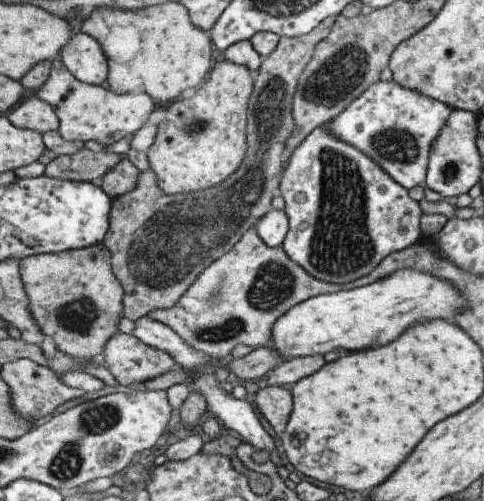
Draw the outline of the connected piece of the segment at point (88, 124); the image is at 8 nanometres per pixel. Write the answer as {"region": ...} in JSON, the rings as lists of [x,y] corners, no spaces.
{"region":[[[59,55],[51,59],[47,79],[37,89],[36,95],[53,108],[58,119],[57,132],[64,140],[82,143],[97,141],[104,146],[132,135],[147,121],[149,113],[154,109],[154,101],[146,93],[133,91],[116,94],[75,79],[62,65]]]}

